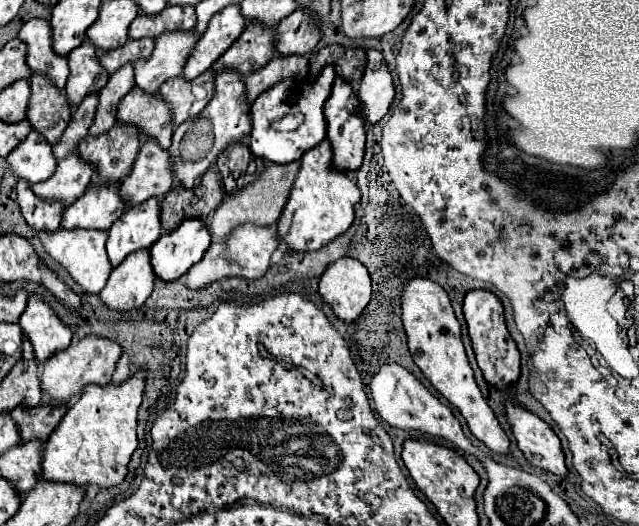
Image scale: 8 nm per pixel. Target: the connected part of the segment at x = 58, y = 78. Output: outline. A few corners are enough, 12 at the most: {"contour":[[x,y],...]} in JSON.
{"contour":[[30,19],[18,35],[26,65],[64,89],[66,57],[52,51],[48,21]]}

